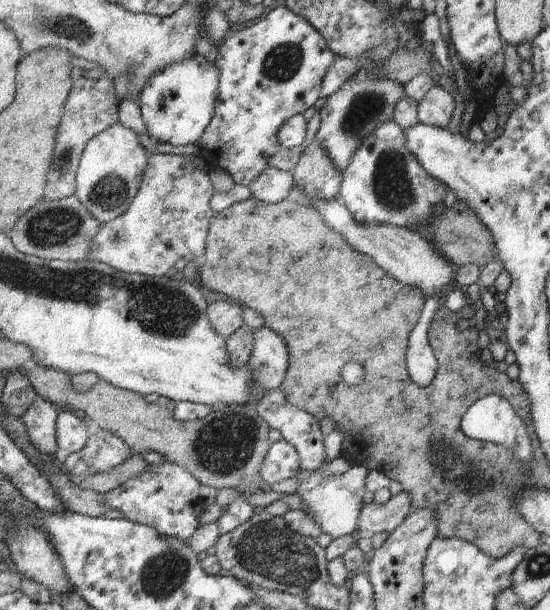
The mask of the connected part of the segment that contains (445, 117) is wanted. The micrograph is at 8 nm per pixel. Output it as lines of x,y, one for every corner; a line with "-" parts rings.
439,82
428,89
426,95
418,102
418,122
446,130
453,110
452,93
443,82

